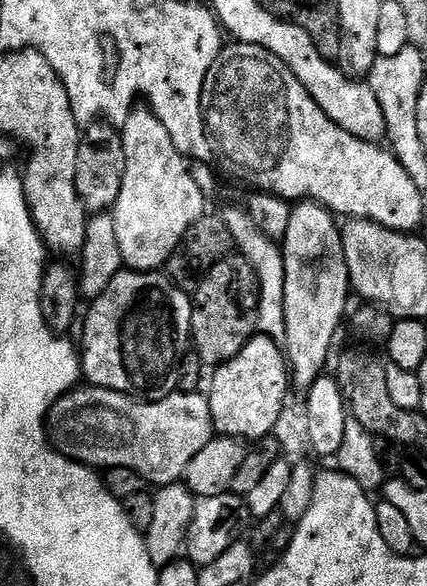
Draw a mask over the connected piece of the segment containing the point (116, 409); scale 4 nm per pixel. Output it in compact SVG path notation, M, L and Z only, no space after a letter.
M85 384L56 400L54 407L48 412L46 424L52 448L57 449L63 457L82 465L91 465L100 471L130 467L130 471L138 471L152 487L177 484L190 467L190 459L194 459L194 455L198 455L198 451L202 451L202 447L206 447L206 443L210 443L214 436L210 403L200 391L177 391L161 401L145 401L97 385Z

